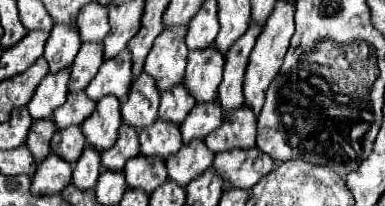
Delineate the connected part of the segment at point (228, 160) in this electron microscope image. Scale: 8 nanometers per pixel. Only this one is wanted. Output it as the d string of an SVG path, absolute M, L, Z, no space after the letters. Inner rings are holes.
M250 148L250 152L220 152L214 156L212 170L216 170L226 186L250 190L262 176L272 172L274 160L266 156L260 148Z

